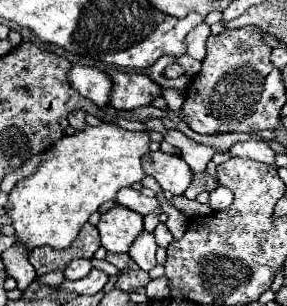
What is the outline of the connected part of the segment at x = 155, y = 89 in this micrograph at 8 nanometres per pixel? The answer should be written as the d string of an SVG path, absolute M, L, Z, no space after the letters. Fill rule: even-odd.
M112 69L108 71L108 77L112 79L110 105L118 111L132 111L150 105L160 95L160 85L138 71Z

